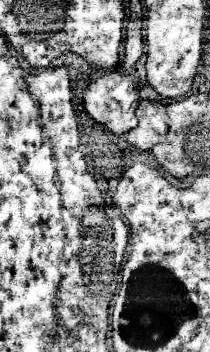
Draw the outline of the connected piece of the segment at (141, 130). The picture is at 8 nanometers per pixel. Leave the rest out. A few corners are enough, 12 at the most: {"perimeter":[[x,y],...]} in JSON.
{"perimeter":[[140,101],[138,127],[126,137],[138,151],[166,141],[166,109]]}

